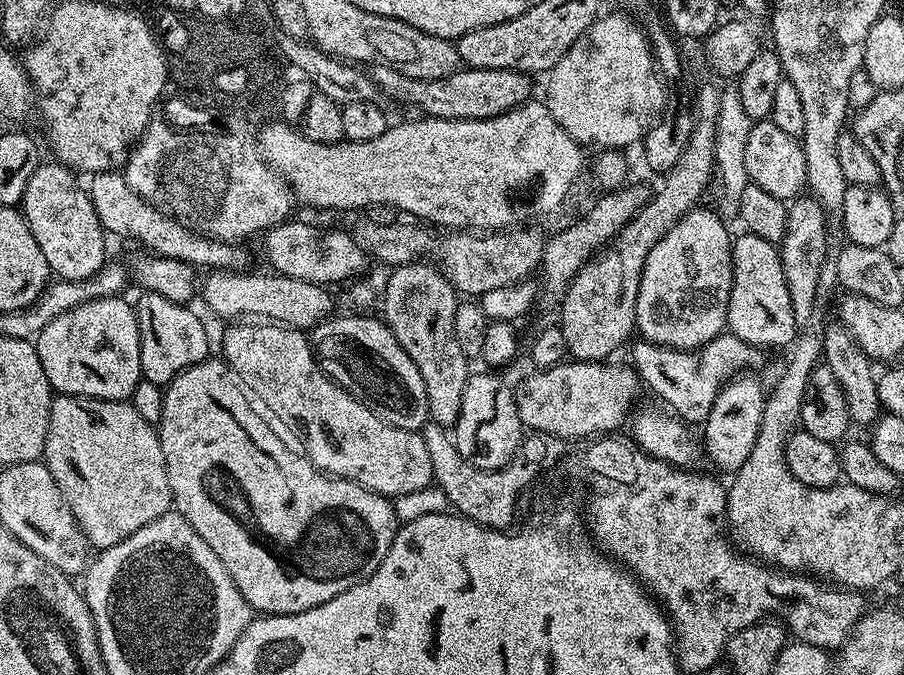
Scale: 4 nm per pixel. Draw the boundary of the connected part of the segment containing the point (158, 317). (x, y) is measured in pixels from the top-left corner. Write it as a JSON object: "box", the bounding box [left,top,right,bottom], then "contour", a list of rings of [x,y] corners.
{"box":[134,292,209,386],"contour":[[[144,292],[140,301],[135,301],[134,307],[138,326],[140,327],[140,374],[143,379],[161,386],[172,383],[173,378],[182,374],[190,366],[209,359],[208,352],[208,328],[200,321],[196,312],[191,312],[188,304],[170,302],[170,298],[162,298],[162,294]]]}

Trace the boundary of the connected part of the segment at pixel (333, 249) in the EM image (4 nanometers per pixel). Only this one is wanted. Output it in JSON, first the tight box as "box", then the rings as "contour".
{"box":[263,218,370,286],"contour":[[[289,218],[263,233],[264,254],[268,258],[267,267],[277,276],[302,278],[302,282],[333,286],[332,284],[340,283],[343,285],[364,274],[368,264],[370,265],[370,257],[363,246],[354,239],[351,231],[319,228],[316,224],[303,224],[296,219]]]}

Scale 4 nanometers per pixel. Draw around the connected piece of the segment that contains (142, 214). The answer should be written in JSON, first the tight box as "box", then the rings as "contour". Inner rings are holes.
{"box":[86,171,249,272],"contour":[[[123,171],[97,172],[87,181],[86,191],[90,202],[94,202],[94,214],[109,237],[121,236],[124,240],[137,240],[149,253],[181,260],[200,270],[223,270],[242,272],[249,267],[248,252],[240,242],[212,240],[200,232],[187,228],[179,218],[169,216],[160,208],[146,202],[126,182]]]}

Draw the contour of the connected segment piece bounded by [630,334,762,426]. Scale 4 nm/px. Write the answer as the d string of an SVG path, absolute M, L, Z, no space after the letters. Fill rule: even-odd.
M721 334L714 337L710 342L706 342L700 349L694 348L667 348L666 346L658 346L652 344L649 340L643 338L637 339L637 344L631 345L632 360L631 367L636 369L637 375L641 381L652 392L657 392L663 403L681 420L692 426L703 425L704 419L710 414L710 410L714 406L714 398L718 398L718 394L728 385L728 381L747 373L749 370L756 370L760 364L761 349L755 344L748 344L742 338L731 334Z

